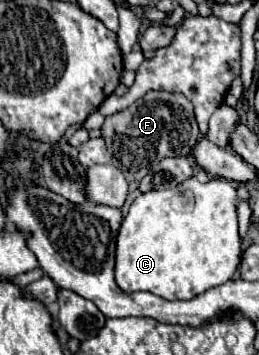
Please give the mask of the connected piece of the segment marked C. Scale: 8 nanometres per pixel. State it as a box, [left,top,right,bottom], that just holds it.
[117,178,241,300]

